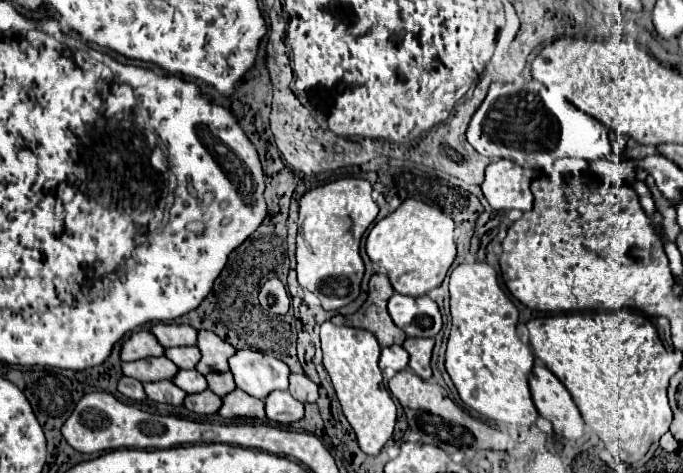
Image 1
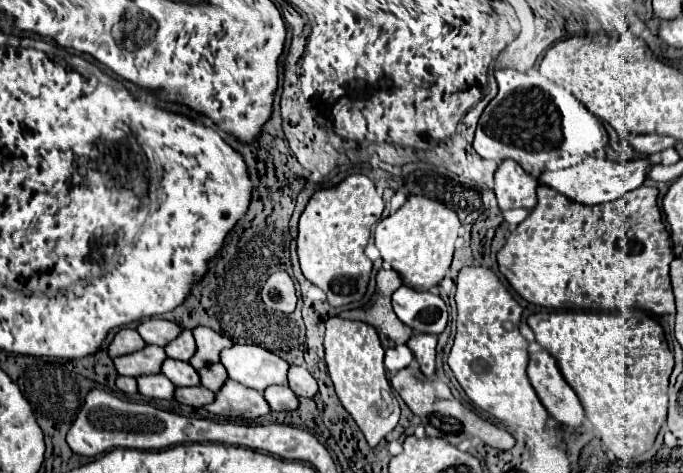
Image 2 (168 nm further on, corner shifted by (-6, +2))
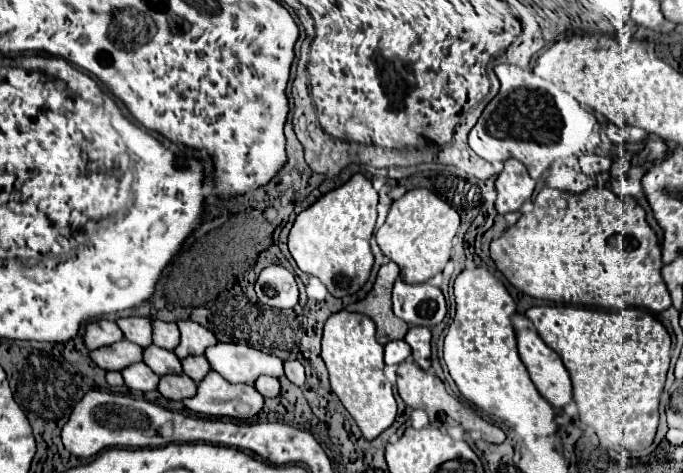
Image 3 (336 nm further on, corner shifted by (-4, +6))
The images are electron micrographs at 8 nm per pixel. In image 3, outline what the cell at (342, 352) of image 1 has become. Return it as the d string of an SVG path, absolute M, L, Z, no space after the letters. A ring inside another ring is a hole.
M338 311L324 325L322 359L330 373L330 387L354 417L362 435L372 441L386 431L396 417L396 399L392 383L384 375L384 347L376 341L374 321L360 313Z

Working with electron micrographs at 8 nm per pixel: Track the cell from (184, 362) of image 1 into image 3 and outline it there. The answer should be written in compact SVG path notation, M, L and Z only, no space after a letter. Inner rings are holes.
M152 319L152 343L172 351L180 343L180 331L178 331L176 323Z

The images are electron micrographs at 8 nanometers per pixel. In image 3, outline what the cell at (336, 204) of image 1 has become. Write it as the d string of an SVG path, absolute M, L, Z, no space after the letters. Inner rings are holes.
M354 175L346 185L326 193L312 207L302 211L288 237L288 249L296 265L318 277L334 297L356 293L370 277L374 255L370 251L370 237L376 225L378 193L364 175Z

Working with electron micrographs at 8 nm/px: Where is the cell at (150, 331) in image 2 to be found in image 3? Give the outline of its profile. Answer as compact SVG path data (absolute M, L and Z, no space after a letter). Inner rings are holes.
M122 317L116 321L122 329L122 335L126 341L136 343L140 347L152 345L152 325L146 317Z

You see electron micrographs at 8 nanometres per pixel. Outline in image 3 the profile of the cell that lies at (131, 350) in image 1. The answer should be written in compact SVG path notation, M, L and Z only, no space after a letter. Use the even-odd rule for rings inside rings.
M98 319L98 321L92 321L86 325L86 331L84 331L86 349L106 347L116 341L122 341L122 331L118 329L118 325L114 321Z

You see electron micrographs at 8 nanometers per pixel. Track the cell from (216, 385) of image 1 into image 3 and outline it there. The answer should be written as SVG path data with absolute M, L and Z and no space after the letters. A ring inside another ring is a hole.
M186 357L186 359L182 359L182 371L198 383L210 371L210 365L208 365L206 357Z

